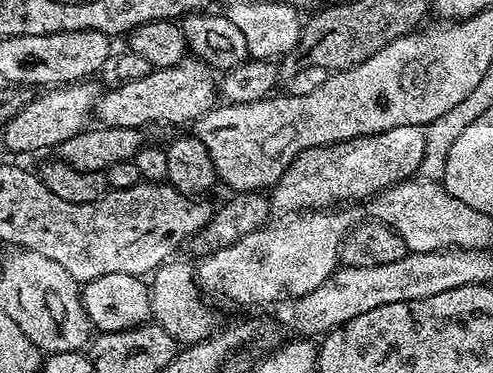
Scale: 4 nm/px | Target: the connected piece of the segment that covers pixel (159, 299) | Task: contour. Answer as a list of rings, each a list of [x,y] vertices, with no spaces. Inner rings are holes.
[[[173,258],[157,267],[150,276],[148,292],[152,319],[159,327],[166,329],[166,333],[170,333],[170,337],[174,337],[177,344],[201,343],[215,335],[221,323],[219,317],[204,304],[206,299],[197,284],[193,264],[191,262],[188,264],[186,260],[180,258]]]

